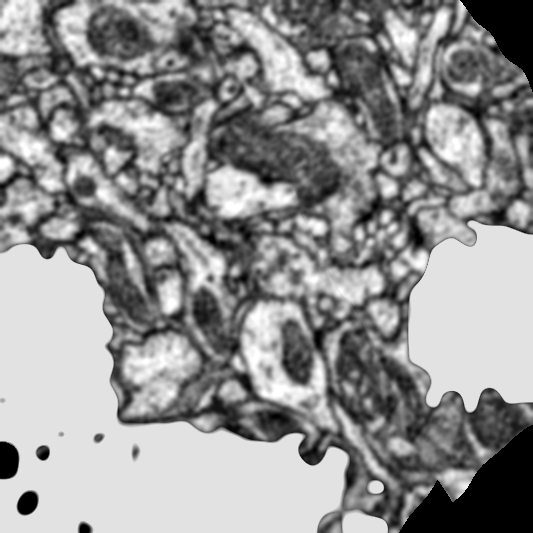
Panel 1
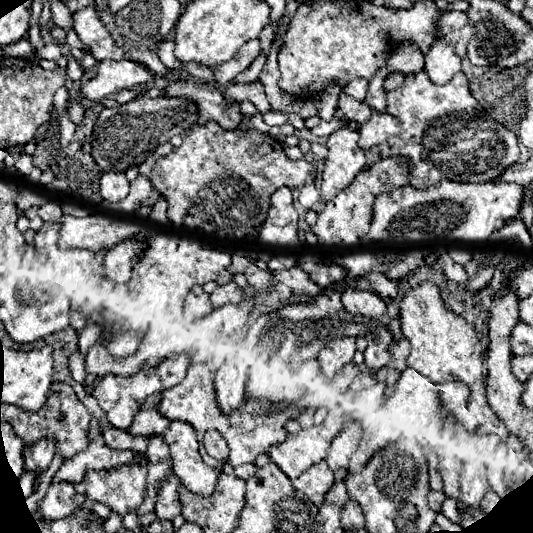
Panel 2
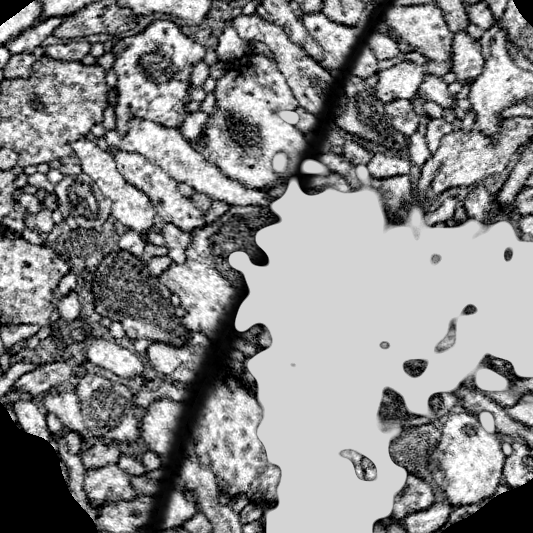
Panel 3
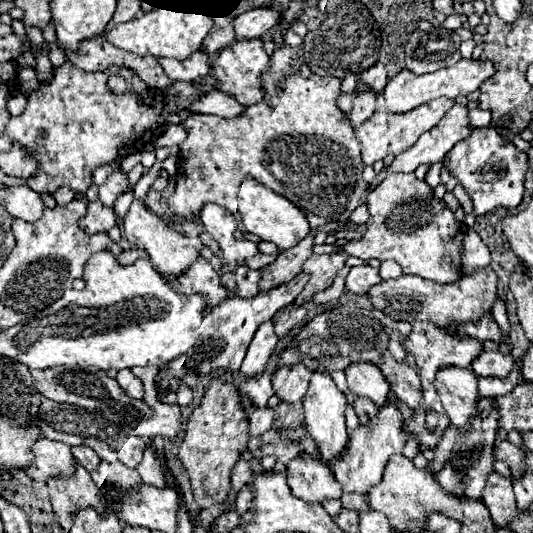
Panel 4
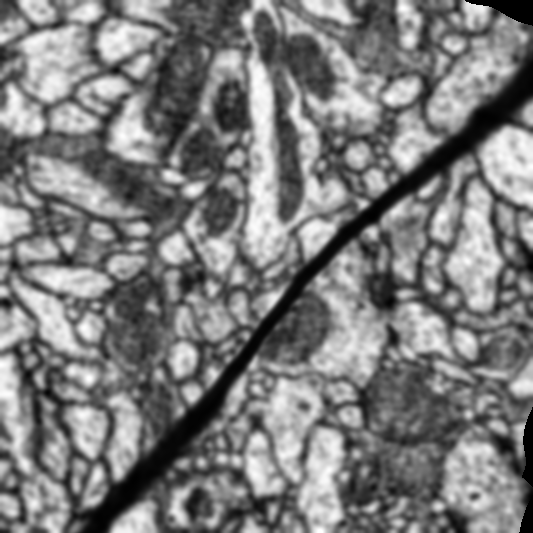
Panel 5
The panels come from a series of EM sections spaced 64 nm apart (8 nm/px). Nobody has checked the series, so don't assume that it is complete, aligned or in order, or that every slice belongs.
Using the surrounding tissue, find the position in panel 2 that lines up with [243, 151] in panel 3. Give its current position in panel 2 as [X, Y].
[158, 257]

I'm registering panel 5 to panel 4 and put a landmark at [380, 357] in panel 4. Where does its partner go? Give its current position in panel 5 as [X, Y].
[110, 347]

